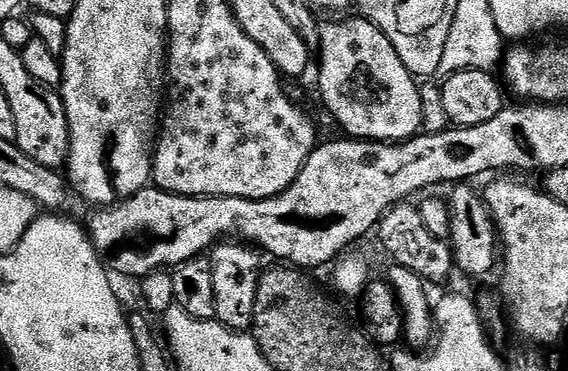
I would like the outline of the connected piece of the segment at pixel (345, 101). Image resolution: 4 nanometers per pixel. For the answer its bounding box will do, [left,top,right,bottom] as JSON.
[318,18,423,142]

